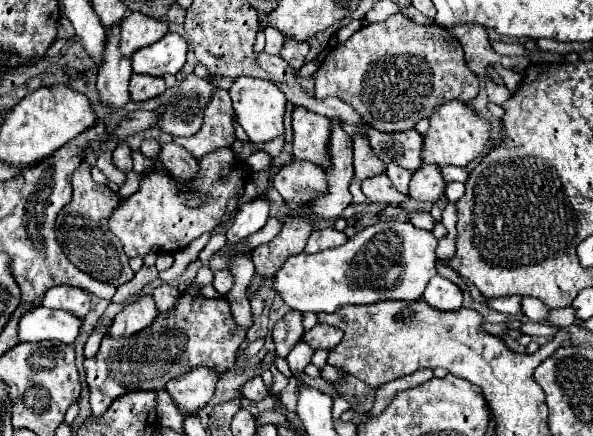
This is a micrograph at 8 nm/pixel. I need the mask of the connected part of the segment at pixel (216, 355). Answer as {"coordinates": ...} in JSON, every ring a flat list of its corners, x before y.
{"coordinates":[[189,292,181,294,175,302,175,312,157,316,151,326,143,328,143,332,137,332,135,336,105,336,97,354,83,362,93,414,101,416,115,398,137,390,137,384,143,384,143,390,163,390,169,380,201,366,223,376,235,366,239,346,246,334,245,328,235,324,229,300,193,296]]}

